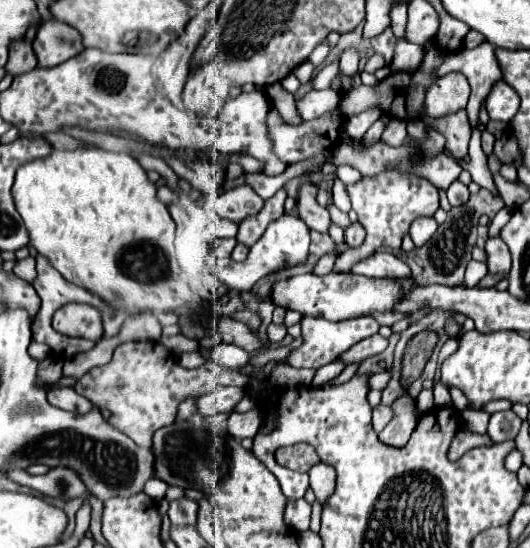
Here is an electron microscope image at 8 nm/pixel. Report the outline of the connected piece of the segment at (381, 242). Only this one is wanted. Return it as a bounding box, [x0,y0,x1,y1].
[335,170,439,272]

